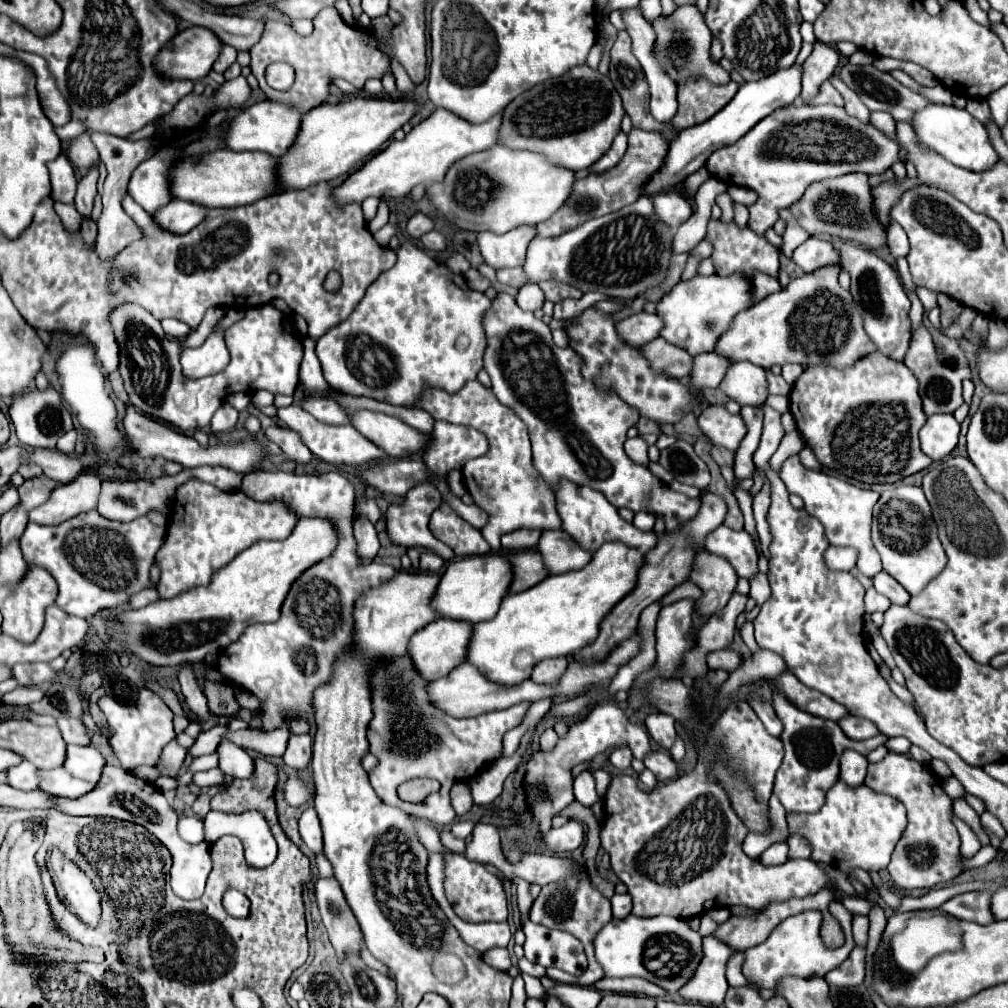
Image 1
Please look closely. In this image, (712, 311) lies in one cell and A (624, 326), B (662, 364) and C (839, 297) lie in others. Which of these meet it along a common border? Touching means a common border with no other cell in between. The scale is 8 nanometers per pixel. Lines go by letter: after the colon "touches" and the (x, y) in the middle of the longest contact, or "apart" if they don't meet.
A: touches (663, 323)
B: touches (676, 345)
C: touches (728, 326)

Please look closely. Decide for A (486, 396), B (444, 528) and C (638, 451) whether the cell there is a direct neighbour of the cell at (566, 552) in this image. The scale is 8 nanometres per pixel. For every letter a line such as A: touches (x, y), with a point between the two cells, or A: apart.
A: touches (551, 529)
B: apart
C: apart

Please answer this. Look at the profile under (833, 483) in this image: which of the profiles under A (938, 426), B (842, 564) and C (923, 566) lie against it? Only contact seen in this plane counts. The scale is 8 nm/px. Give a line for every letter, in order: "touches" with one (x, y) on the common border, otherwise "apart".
A: apart
B: touches (852, 548)
C: touches (871, 534)

